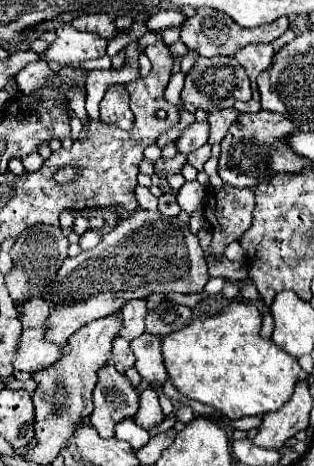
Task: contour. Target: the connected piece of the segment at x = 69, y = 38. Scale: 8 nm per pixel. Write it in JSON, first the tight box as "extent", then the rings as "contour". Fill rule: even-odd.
{"extent":[44,24,108,66],"contour":[[[58,24],[54,34],[56,40],[44,50],[44,58],[62,66],[78,66],[86,60],[100,58],[108,46],[108,40],[100,34],[78,32],[72,28],[72,24]]]}

